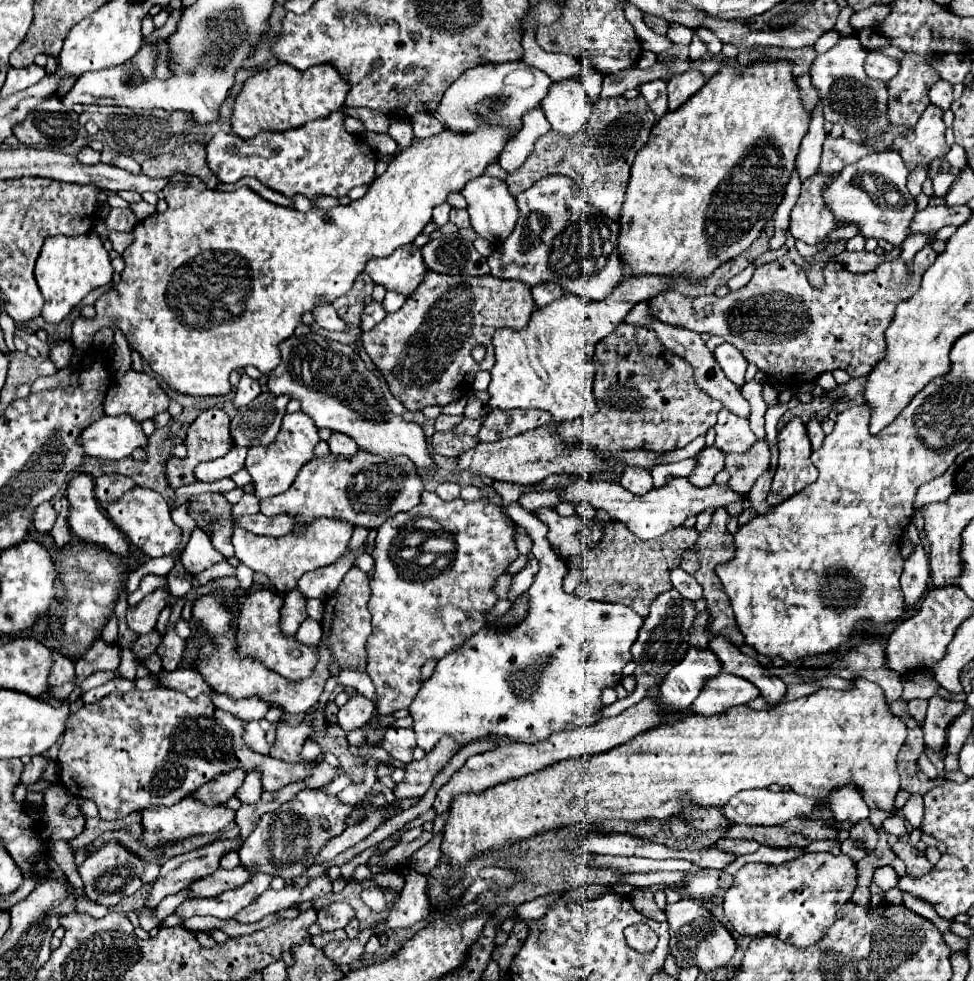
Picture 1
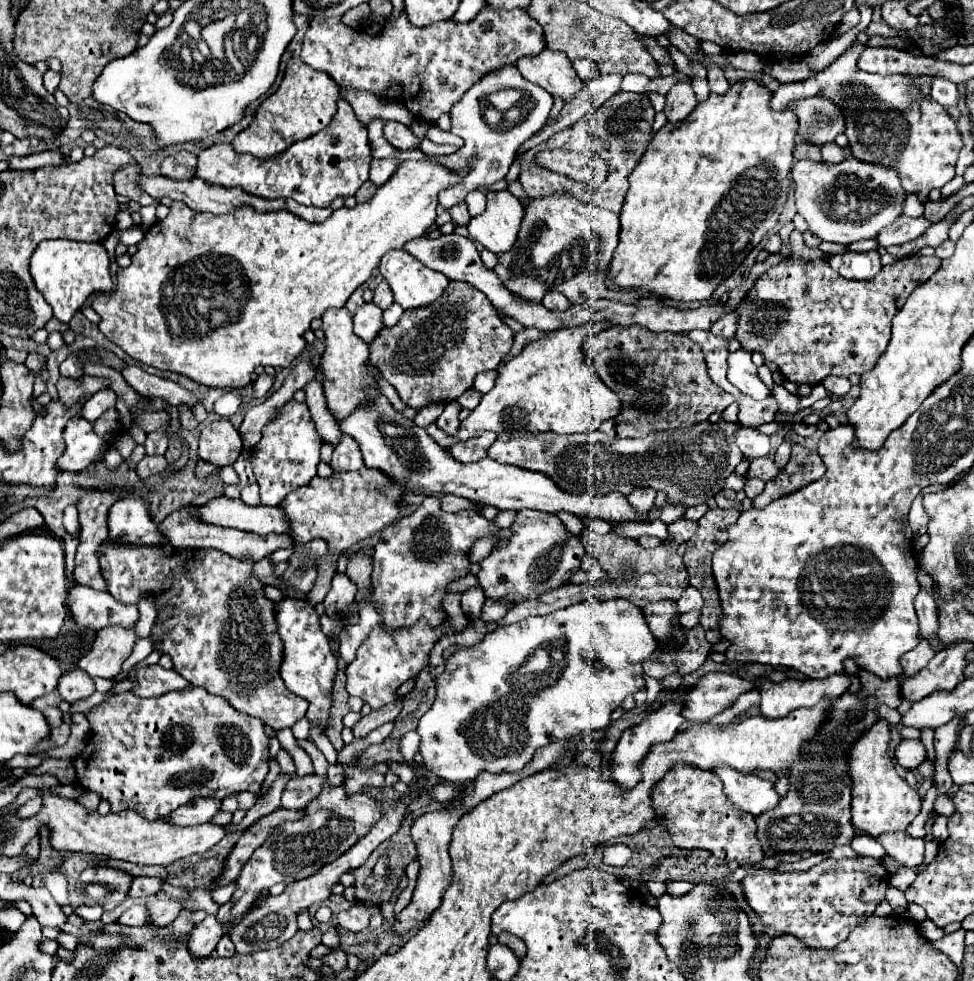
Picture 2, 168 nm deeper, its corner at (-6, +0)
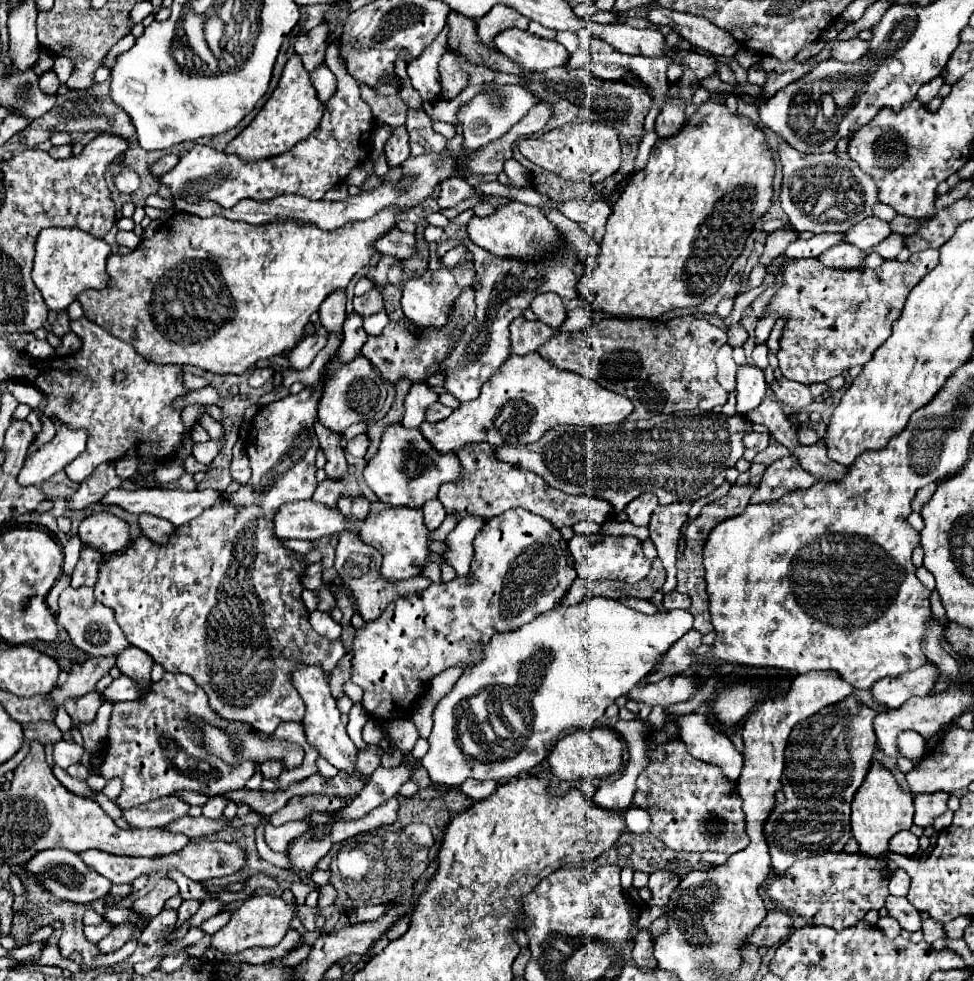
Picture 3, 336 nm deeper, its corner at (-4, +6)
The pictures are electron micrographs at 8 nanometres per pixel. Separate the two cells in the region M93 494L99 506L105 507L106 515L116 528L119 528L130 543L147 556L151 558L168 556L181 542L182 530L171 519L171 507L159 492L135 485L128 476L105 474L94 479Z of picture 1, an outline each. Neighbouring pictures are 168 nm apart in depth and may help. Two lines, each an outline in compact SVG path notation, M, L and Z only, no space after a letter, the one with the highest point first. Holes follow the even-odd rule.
M105 474L94 479L93 494L99 506L105 507L109 503L119 500L127 489L135 488L135 484L128 476Z
M136 485L135 488L127 489L119 500L105 506L104 510L131 544L151 558L160 558L176 550L182 540L182 530L171 519L170 508L159 492Z

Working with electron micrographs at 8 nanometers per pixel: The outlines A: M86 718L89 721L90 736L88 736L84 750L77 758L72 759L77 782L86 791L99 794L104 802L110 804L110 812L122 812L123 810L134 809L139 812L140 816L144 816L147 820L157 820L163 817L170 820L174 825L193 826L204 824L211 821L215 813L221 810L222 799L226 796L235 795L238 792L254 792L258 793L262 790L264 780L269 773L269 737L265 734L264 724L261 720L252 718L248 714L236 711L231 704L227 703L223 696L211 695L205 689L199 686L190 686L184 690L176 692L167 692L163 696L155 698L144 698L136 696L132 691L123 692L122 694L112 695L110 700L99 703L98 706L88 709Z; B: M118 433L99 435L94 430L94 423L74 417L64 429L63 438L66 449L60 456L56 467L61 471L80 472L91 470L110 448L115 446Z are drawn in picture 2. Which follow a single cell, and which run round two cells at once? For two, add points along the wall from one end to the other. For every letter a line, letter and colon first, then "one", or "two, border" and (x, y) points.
A: two, border (221, 799), (211, 797), (190, 799), (165, 816)
B: one

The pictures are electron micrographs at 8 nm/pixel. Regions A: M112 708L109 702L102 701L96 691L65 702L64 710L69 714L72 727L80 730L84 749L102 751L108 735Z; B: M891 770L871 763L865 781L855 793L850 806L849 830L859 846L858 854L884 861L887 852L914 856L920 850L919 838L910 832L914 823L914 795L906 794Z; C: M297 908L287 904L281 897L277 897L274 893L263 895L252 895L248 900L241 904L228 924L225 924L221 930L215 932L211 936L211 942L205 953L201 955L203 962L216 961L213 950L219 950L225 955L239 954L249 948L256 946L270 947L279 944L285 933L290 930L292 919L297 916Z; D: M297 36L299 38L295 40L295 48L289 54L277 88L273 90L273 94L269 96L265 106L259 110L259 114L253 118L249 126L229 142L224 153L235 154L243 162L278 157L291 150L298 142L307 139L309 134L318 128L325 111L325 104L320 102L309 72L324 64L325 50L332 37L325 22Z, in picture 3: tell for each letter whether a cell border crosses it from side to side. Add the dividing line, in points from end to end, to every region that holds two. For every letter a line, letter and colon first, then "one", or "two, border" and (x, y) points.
A: two, border (102, 701), (97, 708), (94, 720), (90, 724), (84, 724), (79, 729)
B: two, border (908, 830), (898, 831), (889, 839), (888, 848), (890, 850)
C: one
D: two, border (292, 52), (300, 58), (302, 66), (308, 72)

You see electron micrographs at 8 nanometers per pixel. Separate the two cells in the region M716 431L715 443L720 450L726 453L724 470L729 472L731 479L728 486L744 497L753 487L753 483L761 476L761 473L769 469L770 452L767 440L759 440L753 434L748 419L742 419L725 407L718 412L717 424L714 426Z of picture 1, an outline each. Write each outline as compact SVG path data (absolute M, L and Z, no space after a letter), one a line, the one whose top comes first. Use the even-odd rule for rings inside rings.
M725 407L718 412L715 443L720 450L725 453L747 452L757 443L757 437L750 428L748 419L742 419Z
M757 439L750 450L742 453L726 453L724 470L731 479L728 486L744 497L753 487L761 473L769 469L770 452L767 440Z

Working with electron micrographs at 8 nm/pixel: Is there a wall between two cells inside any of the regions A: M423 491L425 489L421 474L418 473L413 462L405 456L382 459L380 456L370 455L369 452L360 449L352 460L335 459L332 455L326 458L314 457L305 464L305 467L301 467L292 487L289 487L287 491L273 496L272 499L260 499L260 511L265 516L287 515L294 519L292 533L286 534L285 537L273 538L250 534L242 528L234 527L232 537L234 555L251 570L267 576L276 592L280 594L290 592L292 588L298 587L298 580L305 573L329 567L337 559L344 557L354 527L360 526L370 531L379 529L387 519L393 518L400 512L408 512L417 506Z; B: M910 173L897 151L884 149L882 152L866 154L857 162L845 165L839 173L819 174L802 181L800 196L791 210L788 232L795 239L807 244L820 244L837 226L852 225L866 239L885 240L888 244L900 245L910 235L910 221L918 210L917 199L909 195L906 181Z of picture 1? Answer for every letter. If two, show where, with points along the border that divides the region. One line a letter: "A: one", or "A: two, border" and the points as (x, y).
A: two, border (353, 527), (344, 520), (318, 518), (300, 534), (291, 533)
B: two, border (835, 174), (820, 189), (820, 196), (822, 205), (830, 216), (842, 224)

